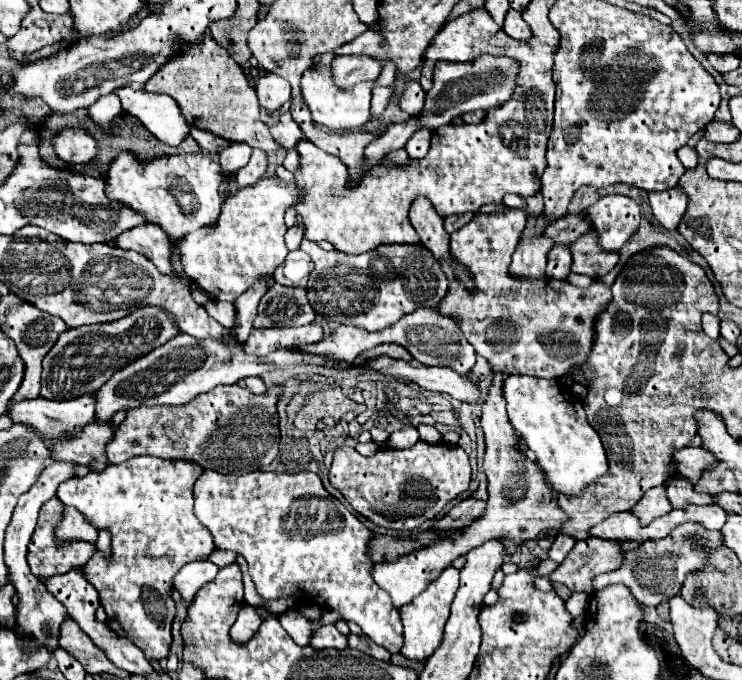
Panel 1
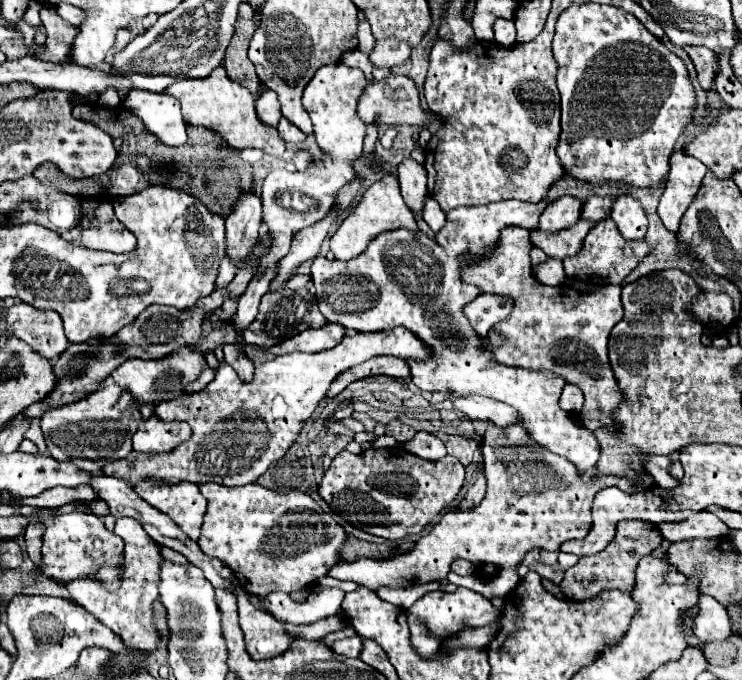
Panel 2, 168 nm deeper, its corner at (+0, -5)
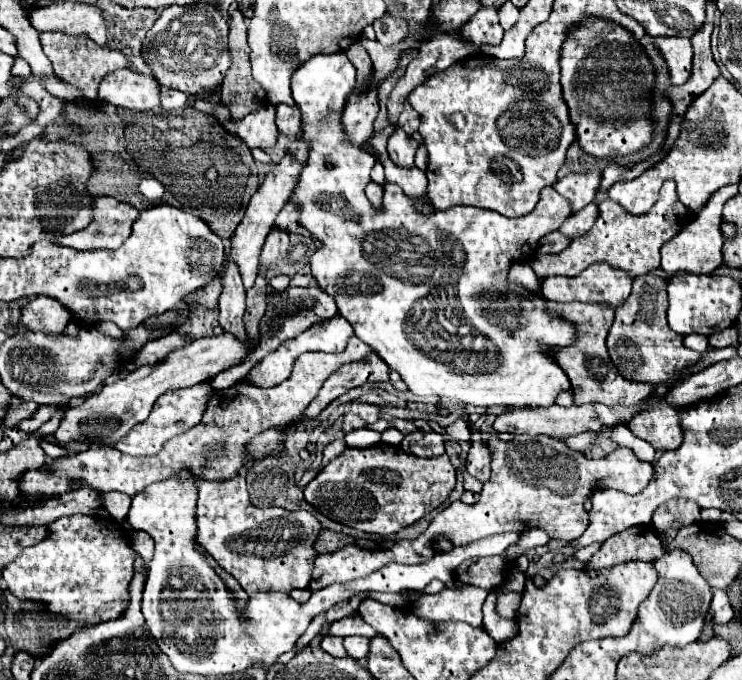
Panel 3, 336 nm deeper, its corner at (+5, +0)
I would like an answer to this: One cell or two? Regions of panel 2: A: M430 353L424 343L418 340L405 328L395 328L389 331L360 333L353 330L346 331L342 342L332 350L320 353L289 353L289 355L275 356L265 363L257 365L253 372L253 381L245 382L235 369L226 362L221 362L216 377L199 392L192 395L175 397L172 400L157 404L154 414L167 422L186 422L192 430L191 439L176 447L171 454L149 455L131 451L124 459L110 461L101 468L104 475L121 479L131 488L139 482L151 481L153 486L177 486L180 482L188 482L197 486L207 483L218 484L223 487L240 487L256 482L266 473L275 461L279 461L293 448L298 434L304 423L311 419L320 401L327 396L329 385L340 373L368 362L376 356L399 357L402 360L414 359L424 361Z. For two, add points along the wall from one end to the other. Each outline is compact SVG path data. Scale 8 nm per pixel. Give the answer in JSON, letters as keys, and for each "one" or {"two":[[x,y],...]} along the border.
{"A":"one"}

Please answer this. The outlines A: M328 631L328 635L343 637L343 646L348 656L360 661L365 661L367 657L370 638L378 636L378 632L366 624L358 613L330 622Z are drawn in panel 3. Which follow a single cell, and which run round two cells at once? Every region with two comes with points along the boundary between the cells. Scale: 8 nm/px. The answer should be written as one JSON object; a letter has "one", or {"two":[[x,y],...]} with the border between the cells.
{"A":{"two":[[343,637],[350,634],[359,634],[369,638]]}}

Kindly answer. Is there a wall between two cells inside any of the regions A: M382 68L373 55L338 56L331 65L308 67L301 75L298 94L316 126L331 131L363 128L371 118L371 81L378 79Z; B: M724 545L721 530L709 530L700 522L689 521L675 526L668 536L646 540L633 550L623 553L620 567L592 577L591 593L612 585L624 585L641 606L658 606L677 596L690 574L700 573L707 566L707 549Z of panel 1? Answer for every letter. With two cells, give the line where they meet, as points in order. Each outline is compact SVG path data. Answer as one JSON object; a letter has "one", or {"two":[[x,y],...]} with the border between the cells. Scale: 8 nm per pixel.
{"A":{"two":[[331,65],[331,80],[340,88],[347,88],[363,80],[370,81]]},"B":"one"}

